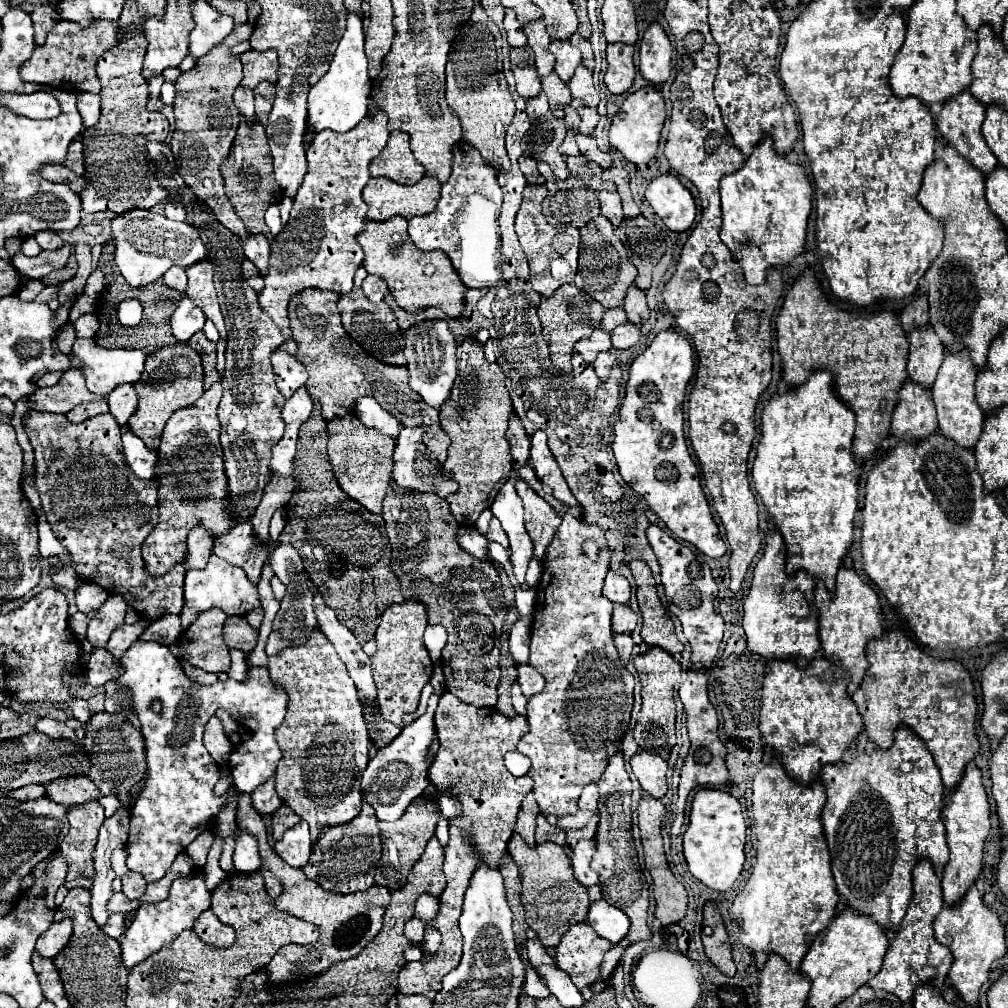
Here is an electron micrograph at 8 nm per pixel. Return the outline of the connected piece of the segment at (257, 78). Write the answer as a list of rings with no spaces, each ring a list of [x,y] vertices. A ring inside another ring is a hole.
[[[274,49],[268,51],[246,51],[240,55],[244,65],[244,77],[240,81],[242,87],[254,89],[260,81],[276,83],[276,71],[278,71],[278,57]]]

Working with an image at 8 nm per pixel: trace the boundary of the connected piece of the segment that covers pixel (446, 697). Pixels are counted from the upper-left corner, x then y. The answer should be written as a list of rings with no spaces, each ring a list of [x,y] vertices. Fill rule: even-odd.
[[[448,691],[442,693],[436,709],[436,731],[440,739],[440,749],[430,765],[428,777],[438,791],[450,793],[460,805],[460,817],[450,819],[450,841],[444,847],[444,875],[448,885],[440,895],[440,913],[434,927],[442,933],[442,947],[430,961],[406,963],[398,977],[398,991],[418,993],[434,999],[440,991],[442,977],[460,963],[462,957],[462,935],[458,929],[458,917],[462,911],[462,897],[470,883],[470,875],[476,867],[486,861],[490,867],[500,867],[504,855],[508,855],[506,845],[514,833],[516,813],[522,799],[532,789],[532,779],[528,775],[514,777],[504,765],[504,755],[516,749],[522,735],[528,733],[528,719],[524,715],[504,717],[496,707],[474,707],[452,697]]]

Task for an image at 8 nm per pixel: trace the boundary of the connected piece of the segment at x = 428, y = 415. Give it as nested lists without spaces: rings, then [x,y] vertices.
[[[300,291],[290,299],[288,315],[292,339],[298,343],[296,359],[306,367],[308,381],[306,389],[312,399],[320,401],[322,417],[326,421],[352,413],[356,401],[360,397],[374,397],[382,409],[394,415],[406,427],[422,427],[424,429],[424,445],[436,453],[438,461],[444,463],[446,451],[450,447],[448,435],[440,429],[438,409],[428,407],[420,395],[416,395],[408,385],[408,371],[400,365],[386,365],[374,359],[368,351],[364,351],[342,327],[340,313],[336,311],[338,295],[332,291]]]

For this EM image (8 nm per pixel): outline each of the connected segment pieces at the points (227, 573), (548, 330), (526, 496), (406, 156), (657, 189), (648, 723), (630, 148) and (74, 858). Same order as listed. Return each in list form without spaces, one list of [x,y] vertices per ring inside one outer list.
[[[210,555],[210,561],[200,571],[188,571],[184,581],[184,609],[182,609],[182,629],[188,629],[196,619],[198,611],[206,611],[212,607],[220,607],[226,615],[245,616],[252,609],[260,607],[260,597],[256,591],[256,583],[252,583],[240,567],[226,563],[224,559]]]
[[[562,285],[560,289],[556,289],[552,297],[542,299],[542,303],[538,305],[538,317],[542,323],[542,335],[550,347],[552,363],[558,361],[562,353],[566,351],[570,353],[578,339],[588,337],[602,321],[602,315],[604,315],[604,307],[574,285]]]
[[[516,477],[516,491],[524,503],[526,529],[534,543],[534,555],[536,559],[542,559],[548,543],[552,541],[554,529],[562,523],[562,517],[522,477]]]
[[[392,131],[388,145],[382,149],[378,157],[370,163],[370,175],[372,177],[388,177],[400,185],[414,185],[420,181],[426,173],[424,167],[414,159],[410,145],[410,137],[402,131]]]
[[[674,175],[654,177],[646,189],[646,201],[672,231],[686,231],[694,223],[696,201]]]
[[[650,647],[644,655],[634,657],[634,667],[642,683],[642,711],[638,713],[638,723],[634,727],[634,739],[642,751],[660,753],[662,759],[670,757],[672,747],[676,745],[674,731],[674,685],[680,681],[680,663],[660,647]]]
[[[646,85],[636,93],[630,93],[624,99],[618,115],[614,115],[610,125],[610,145],[618,149],[630,163],[646,165],[656,155],[664,119],[666,119],[666,107],[662,93],[654,85]]]
[[[98,799],[86,801],[82,805],[74,805],[68,809],[70,831],[60,843],[62,855],[68,859],[66,881],[78,877],[94,877],[92,867],[92,851],[96,845],[98,829],[104,821],[104,809]]]

